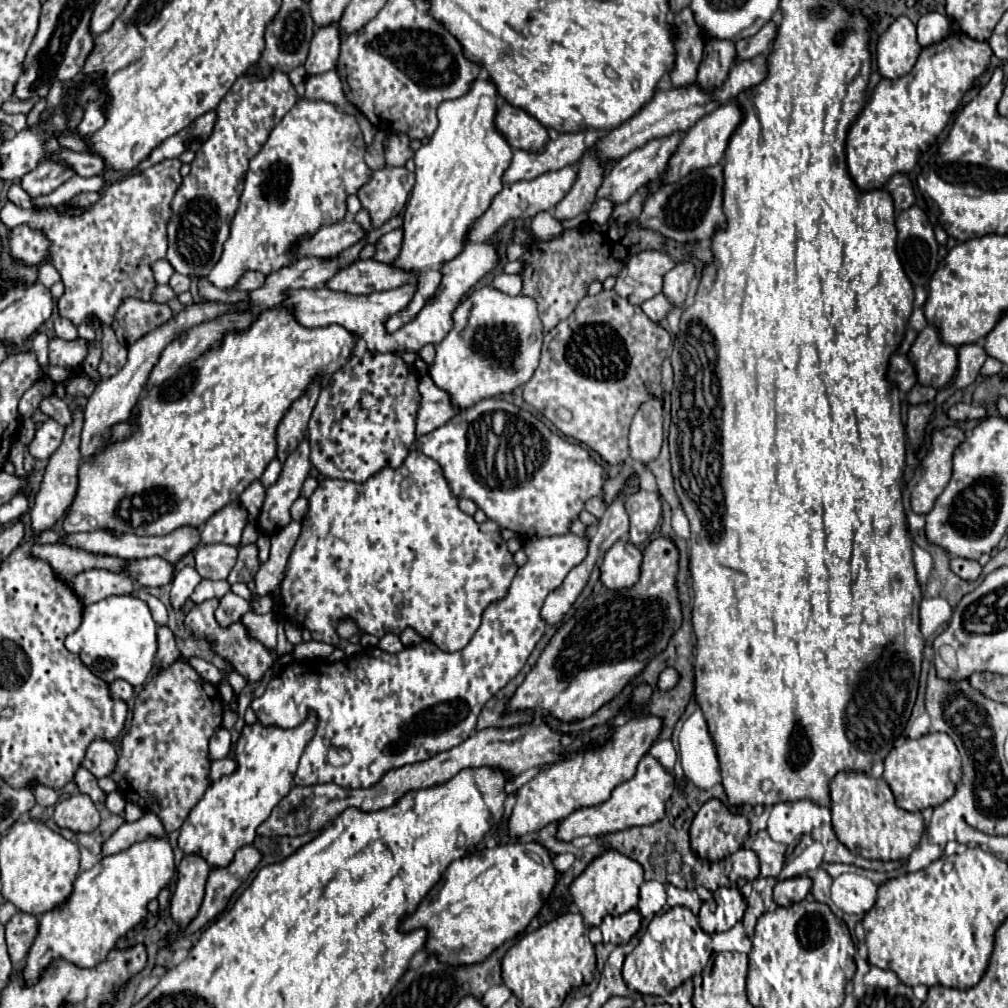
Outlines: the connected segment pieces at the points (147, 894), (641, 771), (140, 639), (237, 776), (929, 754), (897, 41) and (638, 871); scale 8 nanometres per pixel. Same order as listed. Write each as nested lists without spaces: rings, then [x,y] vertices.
[[[146,839],[142,843],[134,843],[120,853],[102,857],[94,869],[82,871],[74,881],[70,899],[62,907],[42,915],[38,935],[34,937],[22,969],[24,987],[34,985],[46,967],[50,967],[56,959],[64,959],[86,969],[100,965],[114,949],[116,941],[146,917],[148,901],[158,897],[162,887],[170,883],[172,875],[174,853],[166,839]]]
[[[646,753],[638,763],[636,775],[630,781],[618,785],[606,803],[578,809],[570,817],[560,821],[556,837],[560,841],[572,841],[582,835],[600,835],[600,833],[614,833],[640,825],[652,825],[664,817],[666,803],[670,801],[672,793],[674,793],[674,775],[668,769],[664,769],[660,761],[656,761],[656,757]]]
[[[110,595],[84,607],[82,625],[66,639],[66,649],[78,653],[82,663],[106,683],[124,679],[134,687],[142,687],[154,667],[156,631],[158,625],[146,601],[136,595]]]
[[[308,713],[308,721],[304,721],[304,725],[298,725],[296,729],[264,727],[260,725],[260,721],[256,721],[254,725],[244,725],[234,749],[236,771],[224,775],[218,783],[212,783],[206,789],[204,797],[196,803],[180,829],[178,847],[186,855],[200,853],[202,849],[202,857],[212,867],[228,865],[240,847],[254,841],[258,825],[268,819],[270,811],[292,789],[296,765],[300,761],[304,745],[308,745],[314,731],[316,713]]]
[[[926,733],[920,739],[906,739],[894,747],[884,759],[882,779],[888,783],[896,797],[896,805],[906,811],[924,811],[950,799],[956,791],[956,783],[950,775],[960,775],[960,753],[946,733]]]
[[[898,17],[888,31],[878,39],[876,47],[876,59],[878,59],[878,71],[886,79],[898,79],[906,75],[922,47],[916,39],[916,25],[908,17]]]
[[[606,851],[600,857],[596,857],[586,867],[586,871],[580,877],[576,877],[570,885],[570,895],[578,905],[584,923],[588,927],[598,927],[606,915],[622,915],[634,909],[638,905],[638,889],[644,883],[642,875],[642,865],[618,851]]]

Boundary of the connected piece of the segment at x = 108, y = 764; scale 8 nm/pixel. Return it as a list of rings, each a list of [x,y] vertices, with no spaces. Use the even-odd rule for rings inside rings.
[[[92,741],[92,745],[88,747],[88,753],[86,753],[86,759],[82,761],[82,767],[92,771],[100,779],[100,777],[112,775],[116,761],[118,761],[118,757],[116,757],[116,749],[112,743]]]

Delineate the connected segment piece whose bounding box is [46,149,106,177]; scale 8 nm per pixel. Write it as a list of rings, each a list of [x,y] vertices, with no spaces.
[[[60,149],[56,155],[46,155],[50,159],[56,161],[66,161],[74,167],[74,171],[82,177],[92,177],[92,175],[104,175],[104,161],[98,155],[90,155],[90,153],[74,153],[70,149]]]

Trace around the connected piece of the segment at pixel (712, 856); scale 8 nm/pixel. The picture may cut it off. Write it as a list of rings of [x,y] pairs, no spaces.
[[[718,799],[706,801],[690,827],[690,849],[700,859],[716,863],[742,847],[748,819],[730,813]]]

